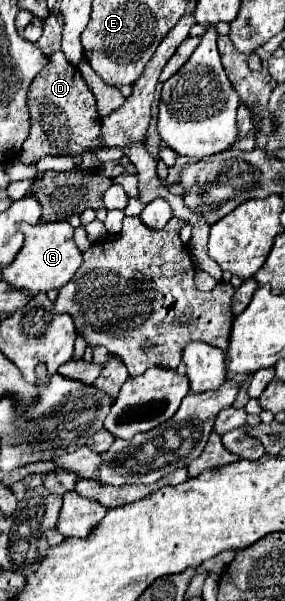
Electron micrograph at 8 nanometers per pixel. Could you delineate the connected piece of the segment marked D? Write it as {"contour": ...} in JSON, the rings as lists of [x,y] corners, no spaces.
{"contour":[[[62,51],[50,55],[50,65],[34,79],[28,97],[30,107],[30,137],[24,141],[18,159],[26,165],[38,163],[42,157],[80,157],[78,169],[82,173],[96,173],[100,163],[94,153],[106,147],[100,139],[100,115],[96,111],[96,99],[82,79],[80,71],[70,65]]]}

